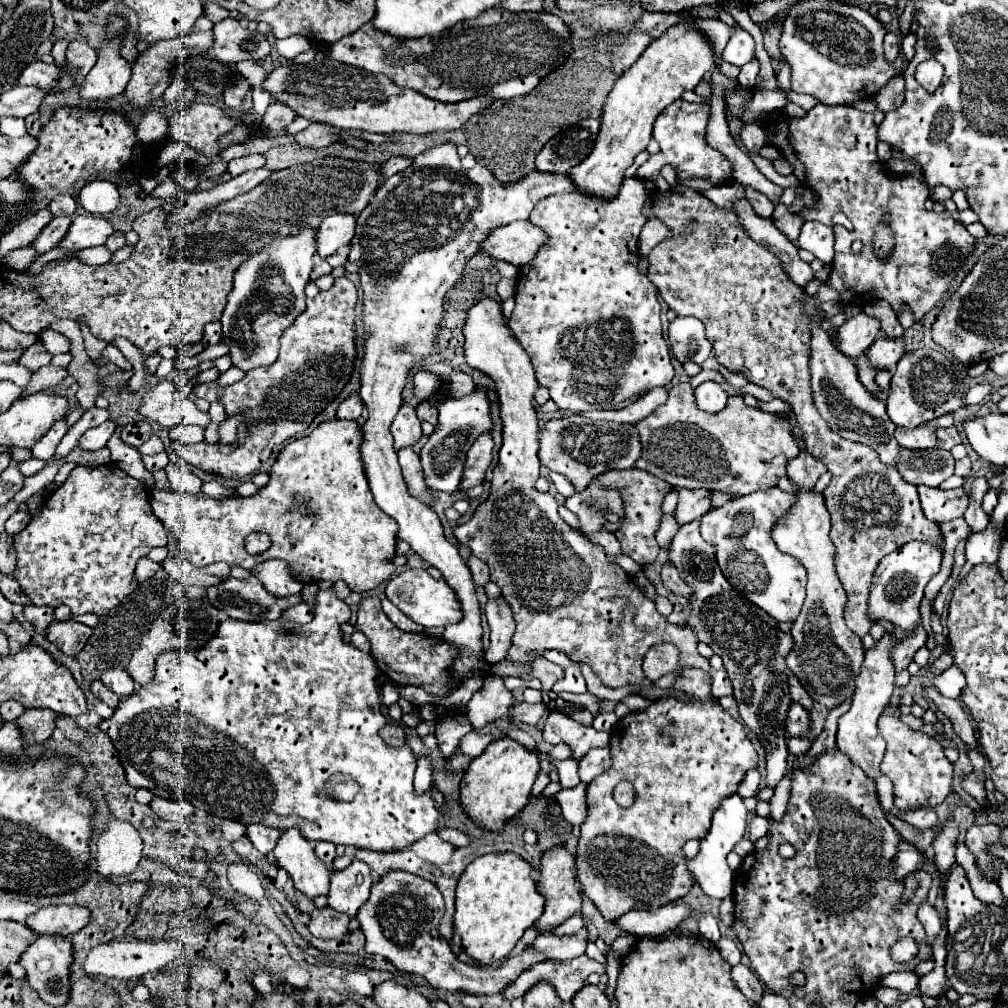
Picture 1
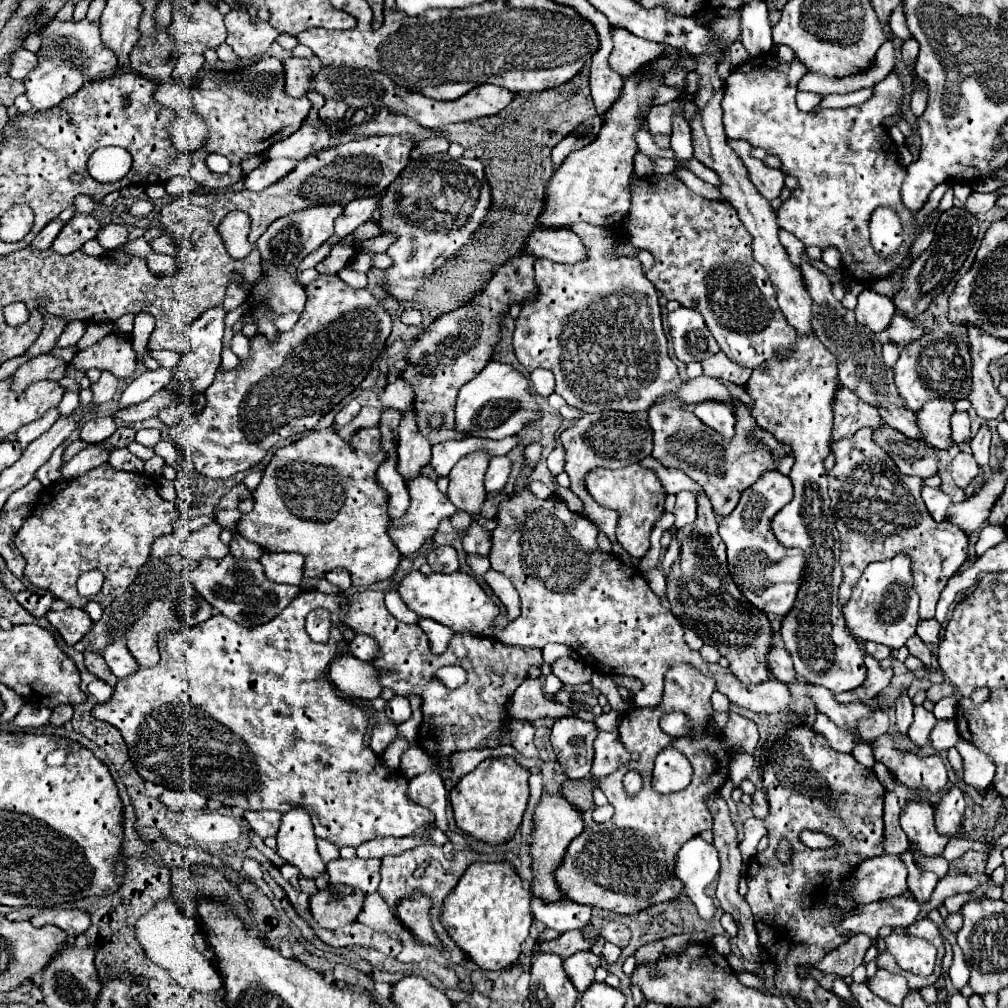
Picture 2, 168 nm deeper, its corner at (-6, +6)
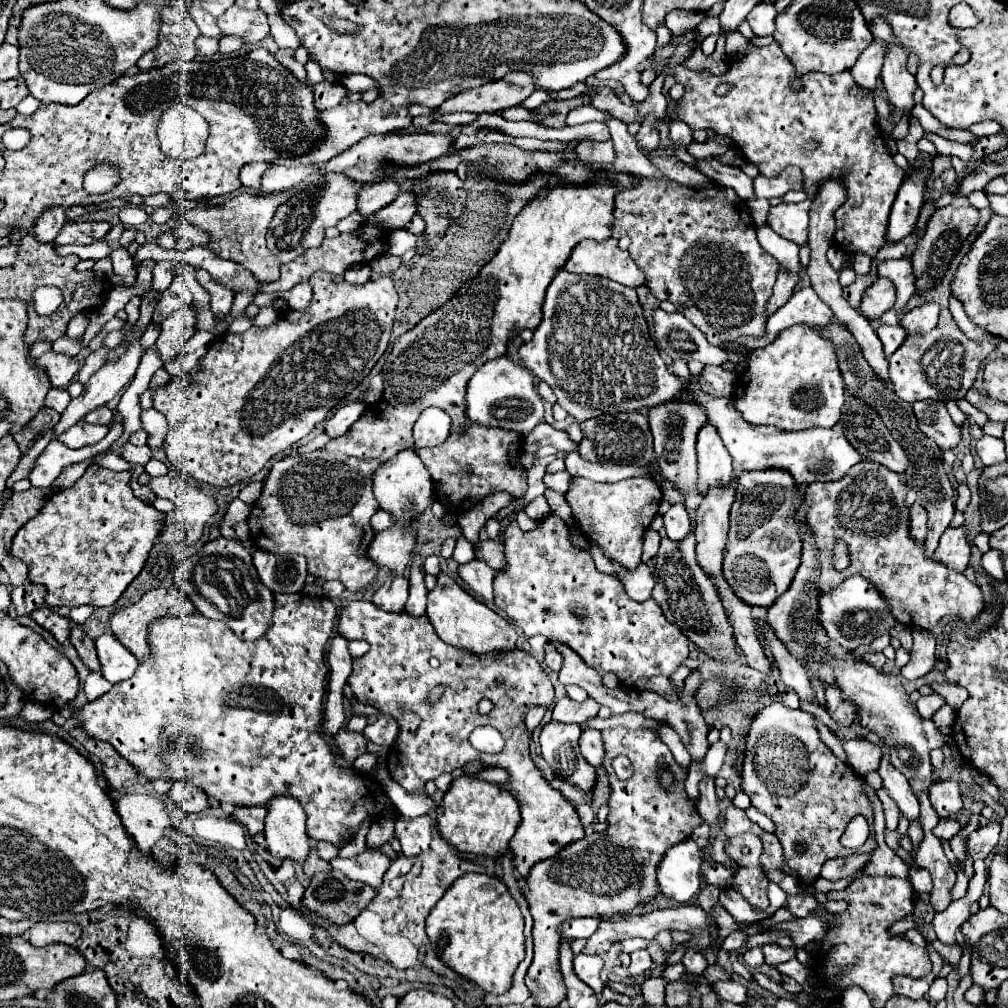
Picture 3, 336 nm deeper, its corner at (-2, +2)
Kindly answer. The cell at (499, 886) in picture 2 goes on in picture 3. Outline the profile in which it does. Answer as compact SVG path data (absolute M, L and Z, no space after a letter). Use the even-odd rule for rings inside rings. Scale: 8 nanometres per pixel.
M464 874L428 916L426 932L446 966L476 982L488 994L504 994L512 974L524 960L524 916L506 884L488 874Z

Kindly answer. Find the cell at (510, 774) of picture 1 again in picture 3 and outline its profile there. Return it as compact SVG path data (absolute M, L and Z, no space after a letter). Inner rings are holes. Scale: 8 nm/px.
M460 776L444 794L438 812L438 830L442 838L460 852L472 852L486 858L498 858L508 850L508 842L520 824L518 800L498 786L474 776Z

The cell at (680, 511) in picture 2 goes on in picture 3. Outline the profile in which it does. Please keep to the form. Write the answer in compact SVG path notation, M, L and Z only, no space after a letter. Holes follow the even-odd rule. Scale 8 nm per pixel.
M674 504L664 514L664 526L666 526L666 534L668 534L670 540L686 538L688 530L690 530L690 518L688 518L684 504Z

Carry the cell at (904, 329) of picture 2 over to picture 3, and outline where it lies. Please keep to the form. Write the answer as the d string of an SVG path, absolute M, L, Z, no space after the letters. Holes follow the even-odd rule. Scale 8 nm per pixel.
M924 304L906 312L900 320L900 326L908 334L928 334L936 326L938 314L940 314L940 308L936 304Z

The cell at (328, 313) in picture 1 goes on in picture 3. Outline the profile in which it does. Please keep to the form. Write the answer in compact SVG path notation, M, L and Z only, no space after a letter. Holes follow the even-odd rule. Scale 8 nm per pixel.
M316 272L310 276L308 280L312 284L312 302L310 302L310 308L308 312L294 312L294 310L284 310L280 312L280 320L278 324L266 328L266 330L256 330L256 328L250 328L246 330L244 334L238 334L238 336L232 336L232 334L222 334L220 338L216 338L210 348L208 348L208 354L202 358L202 366L200 366L200 372L198 374L192 374L192 384L188 382L182 382L182 380L172 380L168 386L162 386L158 392L156 392L156 400L154 400L154 408L166 416L168 420L168 434L166 434L166 440L164 440L164 450L166 450L166 458L170 460L172 466L176 466L180 472L184 472L186 476L198 480L198 482L206 482L206 484L212 484L212 486L234 486L236 482L242 482L242 480L248 480L252 478L256 472L260 472L264 468L264 464L284 452L286 448L290 448L292 444L296 444L300 438L308 436L318 422L322 422L328 412L340 404L342 398L346 398L368 374L370 370L374 368L374 364L378 362L378 358L386 352L388 348L388 342L390 342L390 330L392 330L392 324L394 324L394 314L396 314L396 304L398 304L398 294L394 290L394 284L390 278L378 278L378 280L370 280L362 286L352 286L352 284L334 284L332 282L332 276L328 272Z

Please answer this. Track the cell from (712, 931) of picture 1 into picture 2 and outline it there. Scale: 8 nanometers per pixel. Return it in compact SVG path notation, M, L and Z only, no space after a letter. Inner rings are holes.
M702 838L688 840L676 854L674 876L682 882L684 892L696 904L698 914L704 920L714 918L714 904L704 894L704 888L716 878L720 872L720 860L714 844L704 842Z

